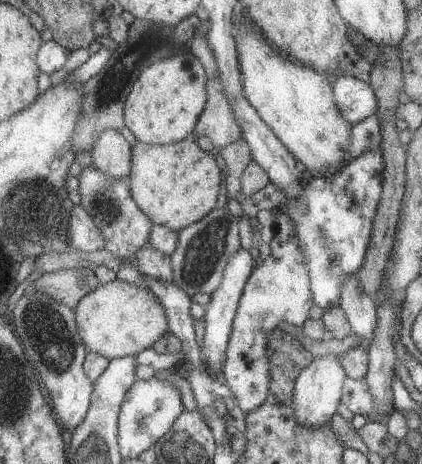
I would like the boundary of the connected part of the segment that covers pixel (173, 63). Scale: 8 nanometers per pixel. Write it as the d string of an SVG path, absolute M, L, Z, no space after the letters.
M190 52L171 56L150 64L133 81L123 107L124 126L133 134L136 141L152 145L166 145L192 136L195 123L203 112L206 103L205 71L199 60Z

